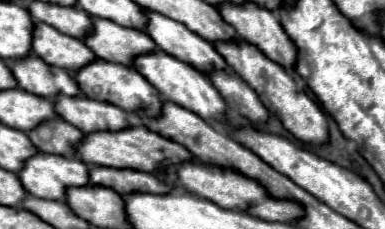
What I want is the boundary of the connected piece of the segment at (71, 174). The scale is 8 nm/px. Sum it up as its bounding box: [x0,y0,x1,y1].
[17,153,89,201]

